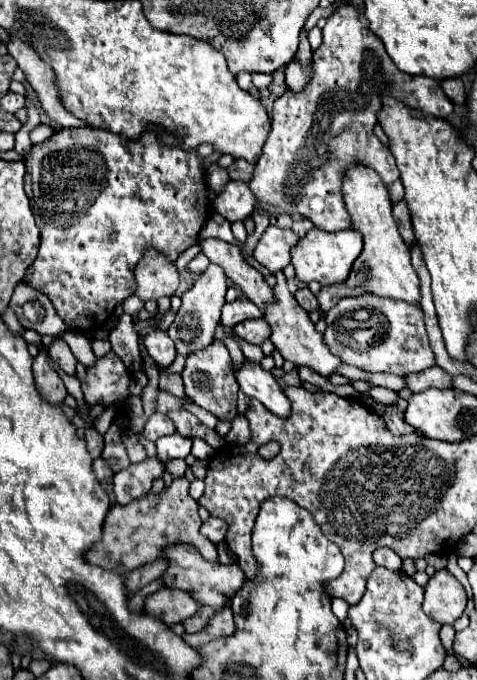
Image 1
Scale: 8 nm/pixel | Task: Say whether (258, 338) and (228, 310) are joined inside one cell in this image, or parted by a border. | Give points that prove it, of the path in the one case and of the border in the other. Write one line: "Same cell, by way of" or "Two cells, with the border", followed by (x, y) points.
Two cells, with the border (234, 329), (234, 326), (236, 326), (236, 324), (239, 324), (244, 320), (258, 319), (263, 317)

